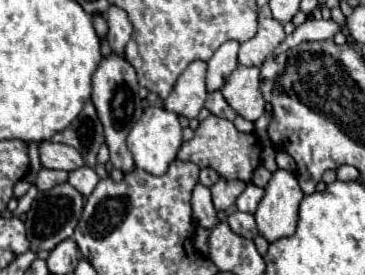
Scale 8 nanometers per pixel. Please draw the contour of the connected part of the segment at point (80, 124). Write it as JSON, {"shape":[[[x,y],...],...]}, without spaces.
{"shape":[[[88,102],[84,106],[82,114],[78,114],[78,118],[66,130],[58,132],[52,140],[76,148],[80,152],[82,160],[84,160],[84,166],[94,168],[98,148],[104,142],[104,130],[102,130],[102,124],[100,124],[100,120],[96,116],[94,104]]]}

